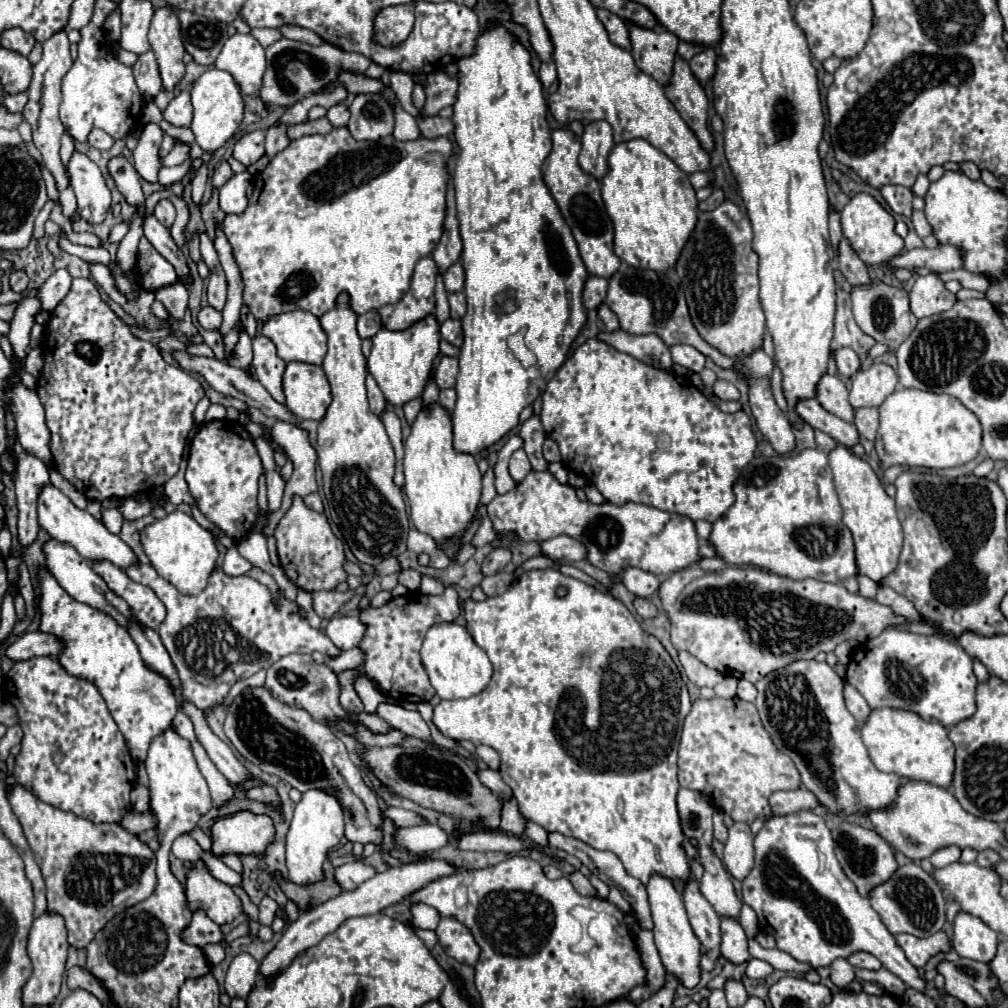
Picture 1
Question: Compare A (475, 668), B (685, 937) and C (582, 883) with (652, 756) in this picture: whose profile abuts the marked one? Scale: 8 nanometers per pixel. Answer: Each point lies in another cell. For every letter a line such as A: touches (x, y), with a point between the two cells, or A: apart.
A: touches (489, 661)
B: touches (663, 877)
C: apart

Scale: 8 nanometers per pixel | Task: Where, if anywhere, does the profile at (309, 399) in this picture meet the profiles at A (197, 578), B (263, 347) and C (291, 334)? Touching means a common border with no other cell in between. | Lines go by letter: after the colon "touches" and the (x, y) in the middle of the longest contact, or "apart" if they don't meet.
A: apart
B: touches (282, 383)
C: touches (304, 362)

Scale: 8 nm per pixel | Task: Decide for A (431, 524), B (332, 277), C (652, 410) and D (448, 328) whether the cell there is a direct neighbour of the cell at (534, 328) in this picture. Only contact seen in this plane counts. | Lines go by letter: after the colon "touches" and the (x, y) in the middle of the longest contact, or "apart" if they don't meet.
A: touches (452, 440)
B: touches (453, 147)
C: touches (563, 363)
D: touches (462, 333)

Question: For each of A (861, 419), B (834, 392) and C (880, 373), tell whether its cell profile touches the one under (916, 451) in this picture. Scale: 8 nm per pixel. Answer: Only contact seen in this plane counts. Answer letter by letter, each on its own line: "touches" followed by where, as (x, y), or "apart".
A: touches (878, 425)
B: apart
C: touches (887, 397)

